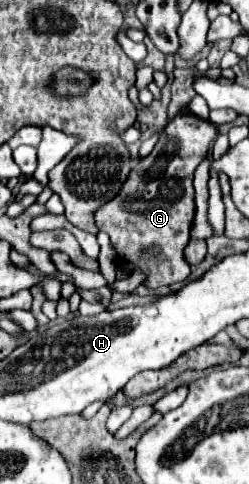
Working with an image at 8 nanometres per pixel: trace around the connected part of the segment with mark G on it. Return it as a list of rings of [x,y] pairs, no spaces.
[[[193,113],[177,115],[161,131],[151,155],[131,169],[117,197],[93,213],[97,229],[111,237],[111,243],[119,253],[119,265],[131,271],[139,267],[145,269],[149,275],[145,285],[149,289],[181,283],[191,273],[183,251],[189,243],[189,229],[195,217],[193,171],[207,155],[213,139],[213,123],[199,119]]]

